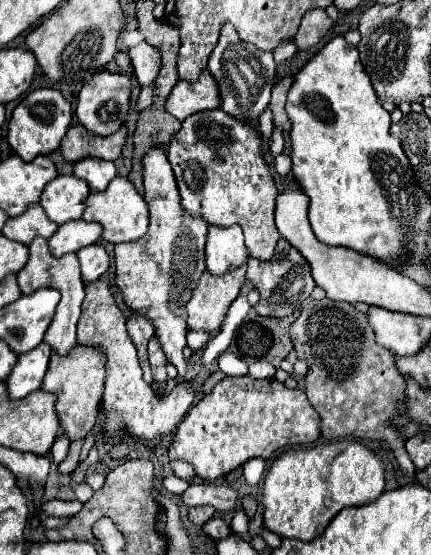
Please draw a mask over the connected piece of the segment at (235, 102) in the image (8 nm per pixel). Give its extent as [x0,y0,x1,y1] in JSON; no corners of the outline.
[208,23,276,123]

